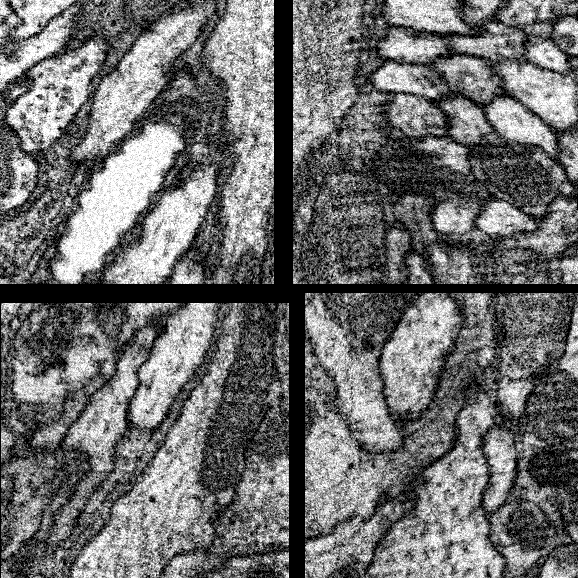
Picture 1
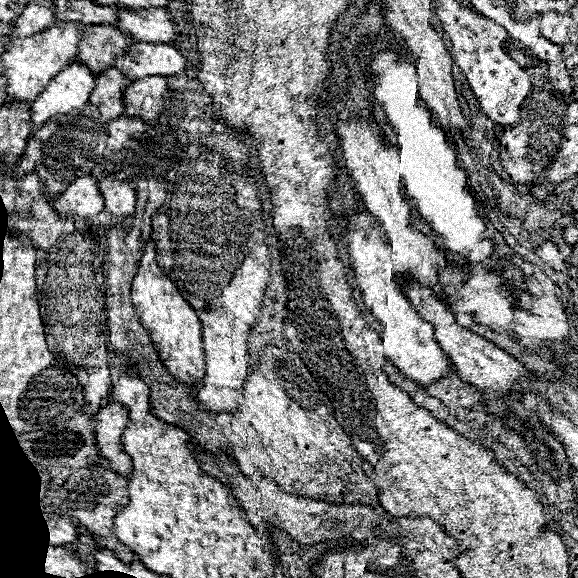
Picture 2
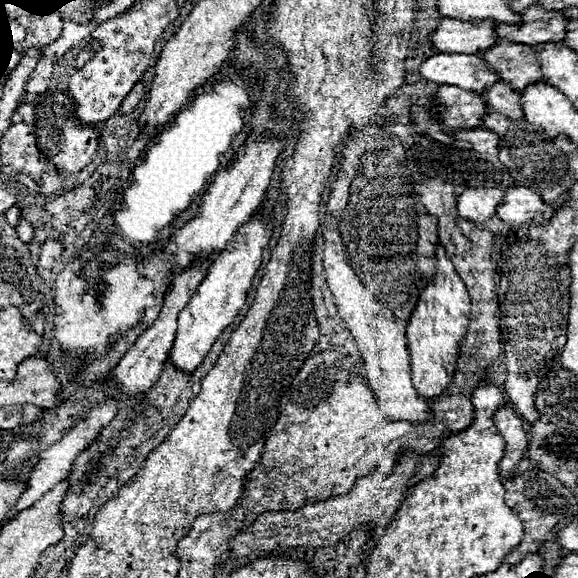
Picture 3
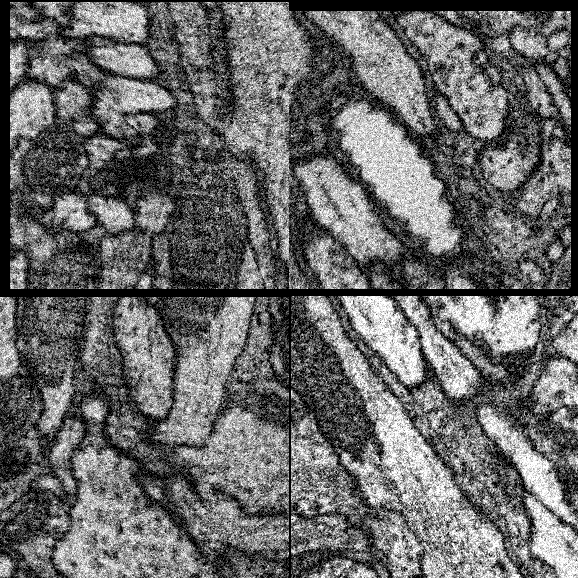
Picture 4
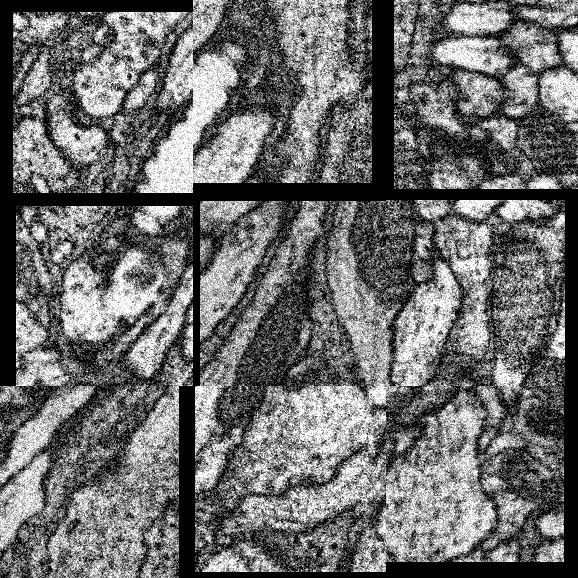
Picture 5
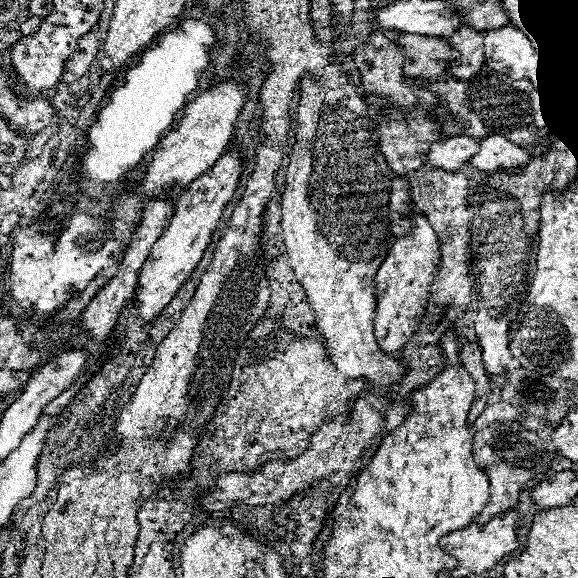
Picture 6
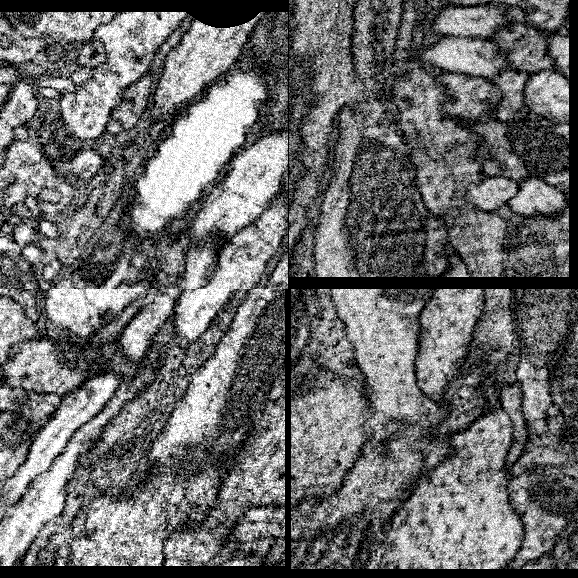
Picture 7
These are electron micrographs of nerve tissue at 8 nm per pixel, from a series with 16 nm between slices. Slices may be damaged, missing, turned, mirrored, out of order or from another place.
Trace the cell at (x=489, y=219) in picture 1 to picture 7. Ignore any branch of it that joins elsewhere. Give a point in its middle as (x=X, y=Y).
(x=536, y=199)

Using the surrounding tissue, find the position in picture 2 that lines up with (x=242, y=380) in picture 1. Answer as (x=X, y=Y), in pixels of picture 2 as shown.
(x=321, y=323)

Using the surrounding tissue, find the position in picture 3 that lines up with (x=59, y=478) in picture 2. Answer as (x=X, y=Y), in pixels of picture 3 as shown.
(x=567, y=482)

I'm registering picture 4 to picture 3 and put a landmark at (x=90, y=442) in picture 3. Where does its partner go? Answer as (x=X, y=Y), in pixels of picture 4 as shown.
(x=505, y=454)

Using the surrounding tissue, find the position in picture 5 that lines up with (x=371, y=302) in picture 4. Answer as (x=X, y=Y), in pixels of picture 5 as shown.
(x=221, y=276)

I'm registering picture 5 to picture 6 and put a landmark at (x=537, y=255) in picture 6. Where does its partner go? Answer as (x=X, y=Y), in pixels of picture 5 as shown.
(x=559, y=310)

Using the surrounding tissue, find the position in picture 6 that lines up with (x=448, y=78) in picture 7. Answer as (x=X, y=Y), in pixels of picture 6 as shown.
(x=407, y=39)

